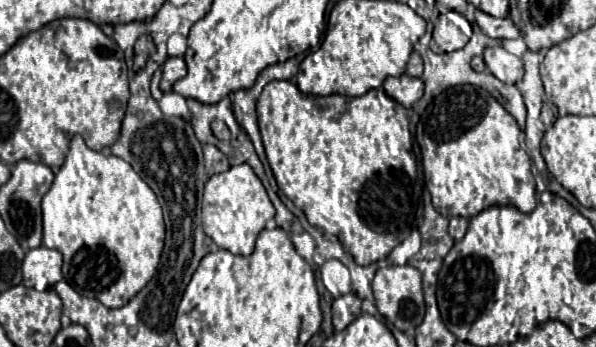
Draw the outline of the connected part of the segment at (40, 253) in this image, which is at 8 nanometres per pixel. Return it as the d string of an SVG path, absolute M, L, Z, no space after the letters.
M46 246L34 248L26 252L22 262L22 284L34 290L48 290L56 282L62 280L62 256L58 250L50 250Z

